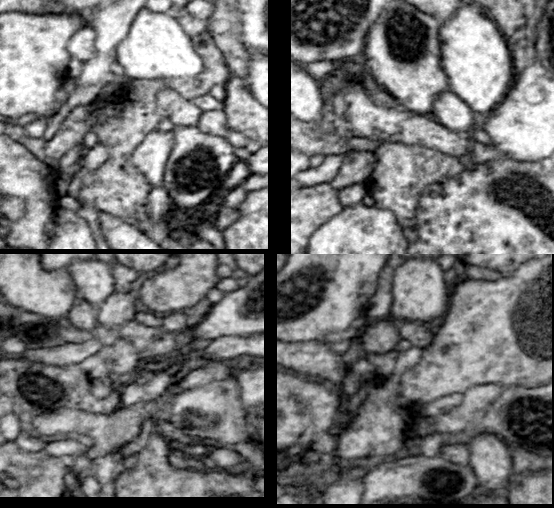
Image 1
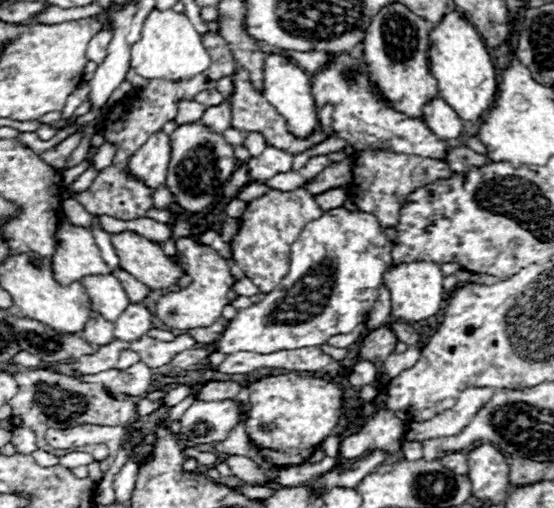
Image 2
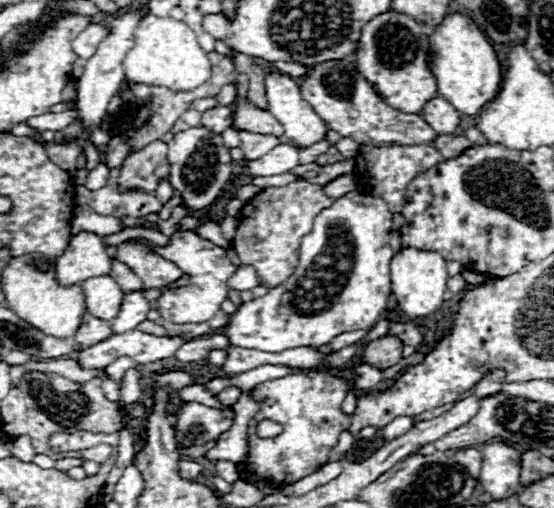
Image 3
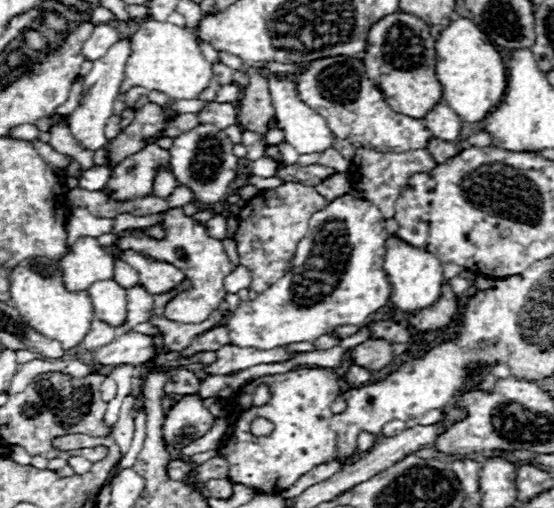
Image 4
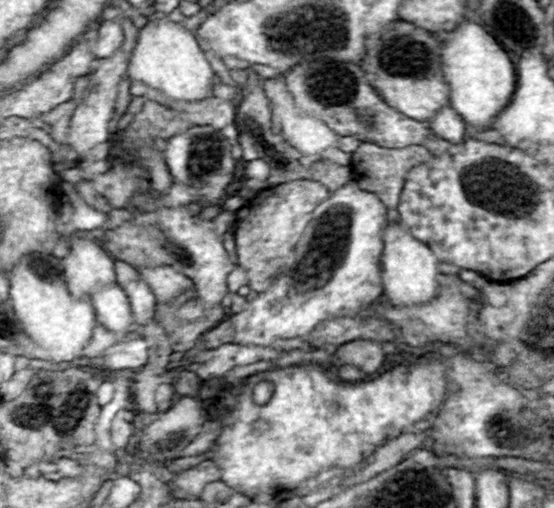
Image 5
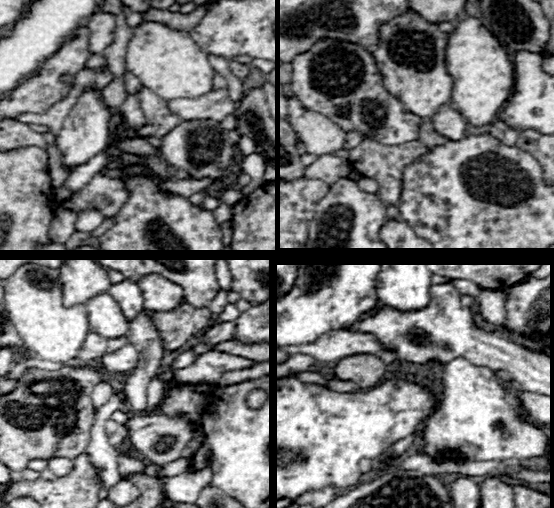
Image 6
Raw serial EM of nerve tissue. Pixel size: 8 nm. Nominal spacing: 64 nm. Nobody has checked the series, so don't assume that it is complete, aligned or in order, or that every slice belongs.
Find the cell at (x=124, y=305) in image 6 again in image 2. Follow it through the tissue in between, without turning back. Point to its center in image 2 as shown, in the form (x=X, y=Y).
(x=137, y=321)

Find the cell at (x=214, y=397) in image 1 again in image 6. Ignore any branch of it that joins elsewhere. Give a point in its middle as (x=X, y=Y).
(x=160, y=438)

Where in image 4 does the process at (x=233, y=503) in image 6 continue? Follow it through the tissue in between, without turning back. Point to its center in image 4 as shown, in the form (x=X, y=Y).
(x=221, y=489)

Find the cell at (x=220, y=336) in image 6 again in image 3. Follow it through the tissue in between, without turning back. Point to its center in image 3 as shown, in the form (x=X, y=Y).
(x=197, y=349)

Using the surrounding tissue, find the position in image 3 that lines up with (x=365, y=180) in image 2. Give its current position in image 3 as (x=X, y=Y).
(x=373, y=170)

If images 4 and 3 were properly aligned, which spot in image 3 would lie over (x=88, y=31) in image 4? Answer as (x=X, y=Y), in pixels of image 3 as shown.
(x=82, y=27)

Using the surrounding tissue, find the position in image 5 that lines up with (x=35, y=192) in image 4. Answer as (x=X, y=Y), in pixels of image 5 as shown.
(x=32, y=180)

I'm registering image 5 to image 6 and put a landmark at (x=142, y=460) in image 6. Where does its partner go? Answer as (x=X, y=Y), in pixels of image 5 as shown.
(x=146, y=458)

